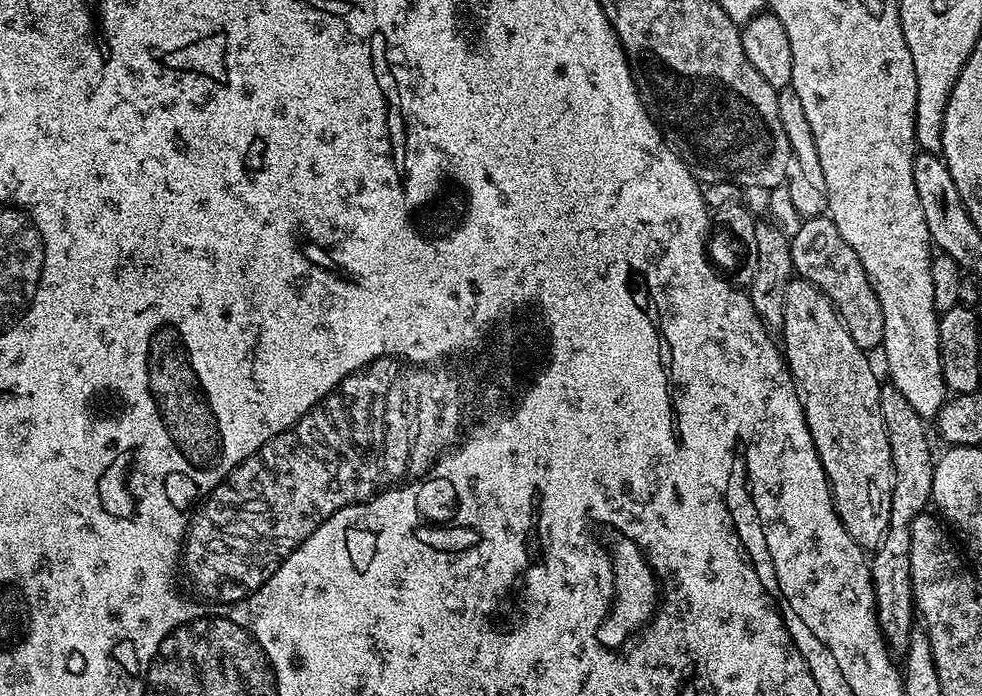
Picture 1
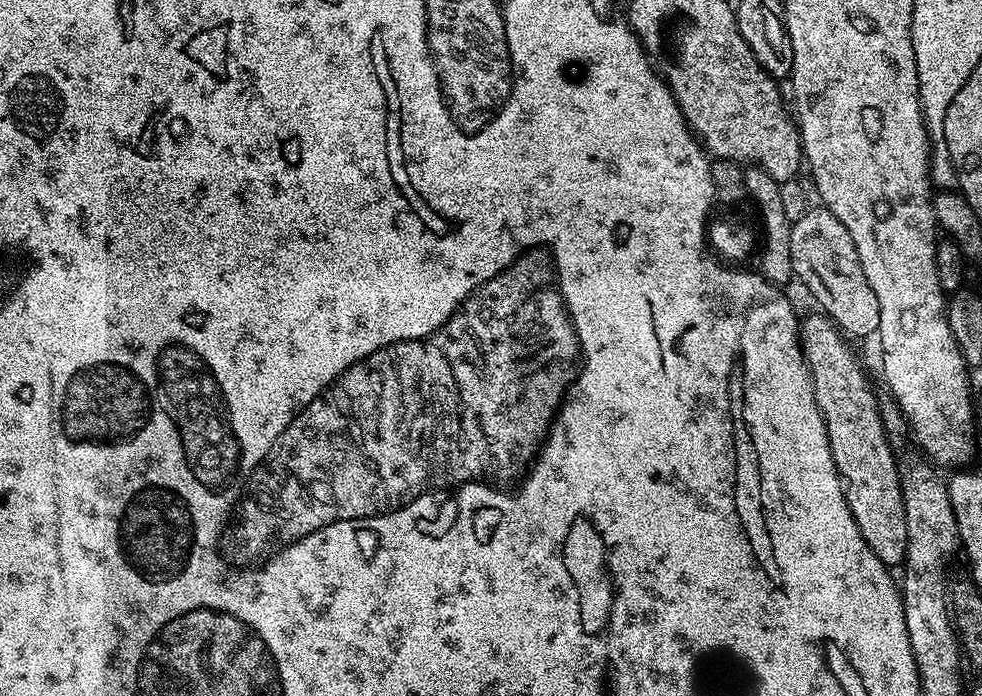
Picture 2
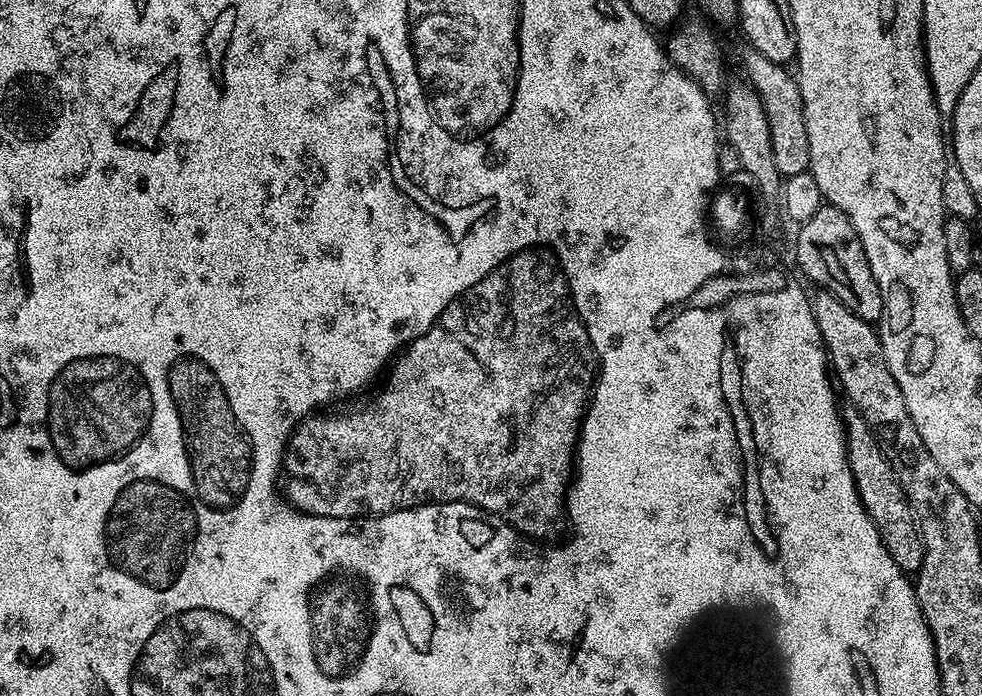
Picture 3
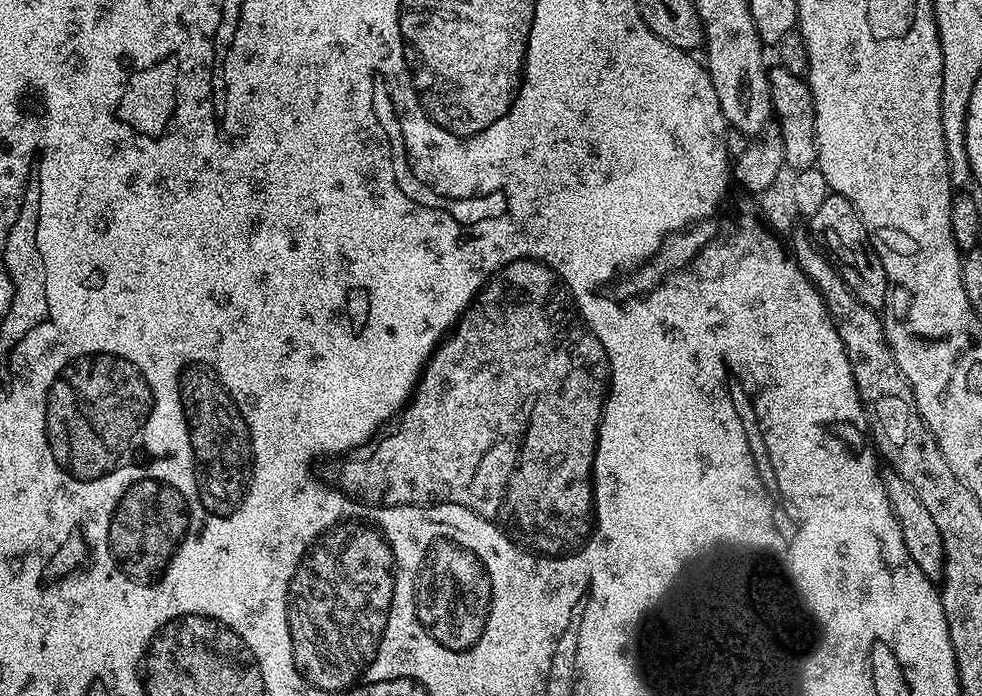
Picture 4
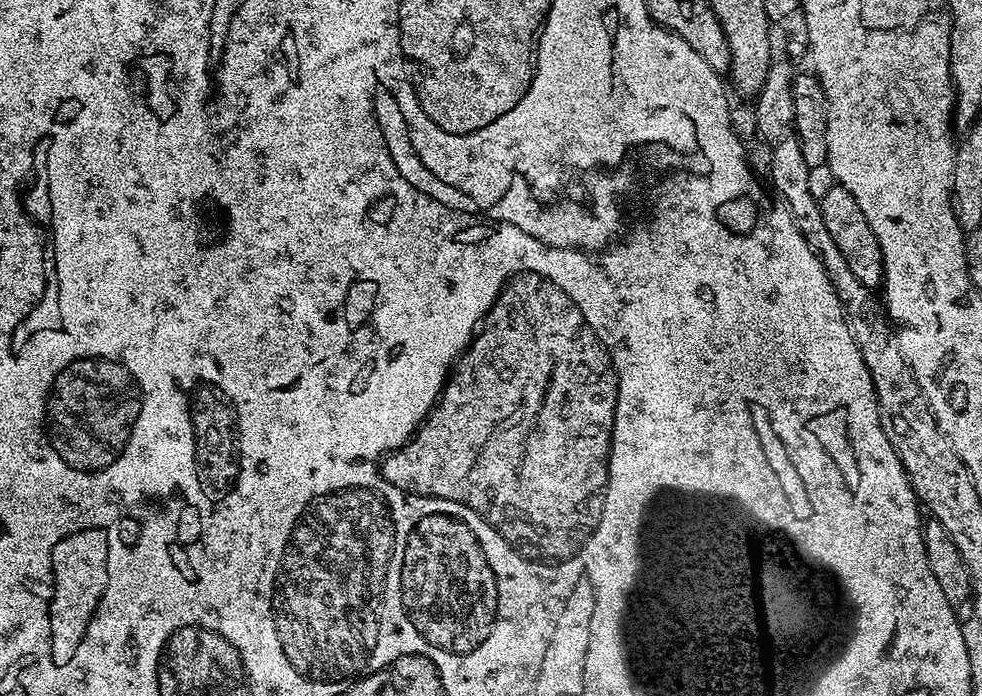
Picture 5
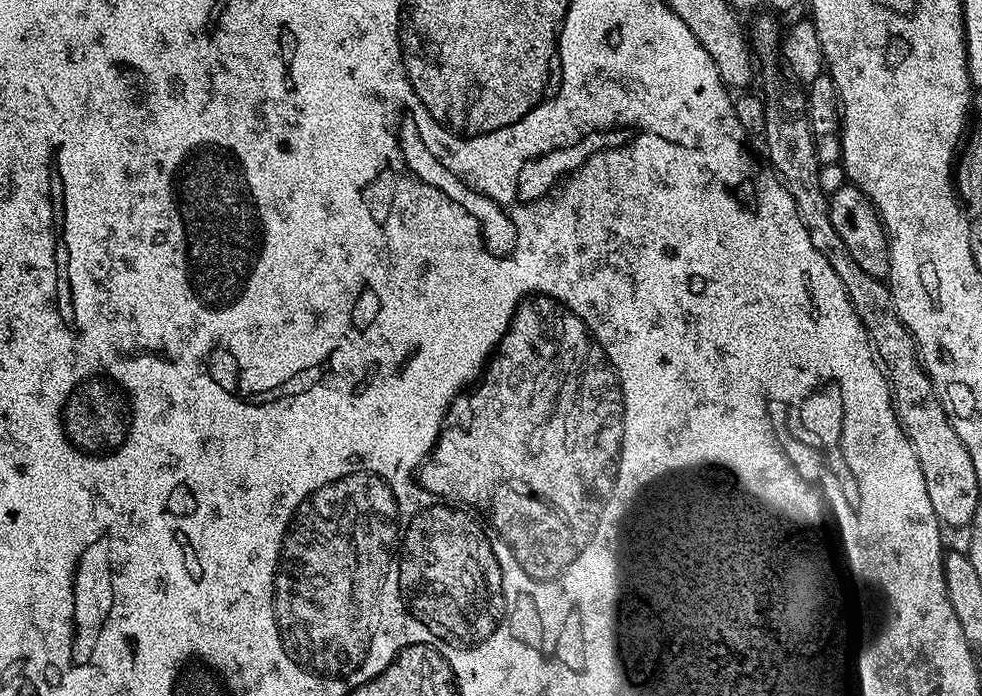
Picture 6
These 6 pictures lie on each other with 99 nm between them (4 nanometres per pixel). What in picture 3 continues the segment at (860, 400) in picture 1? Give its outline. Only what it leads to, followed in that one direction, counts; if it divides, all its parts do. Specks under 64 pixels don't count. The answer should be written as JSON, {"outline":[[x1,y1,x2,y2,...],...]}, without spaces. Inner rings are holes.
{"outline":[[848,410,842,416,844,422,844,437,848,447,848,461,850,470,856,479,856,489,860,495,864,509,870,514,874,526,878,526,878,534,894,562,909,574,920,571,924,561,924,543,920,537,920,529,916,527,916,518,912,515,912,508,908,504,906,494,886,458,886,454,880,449,876,435,872,428,862,418,859,412]]}

